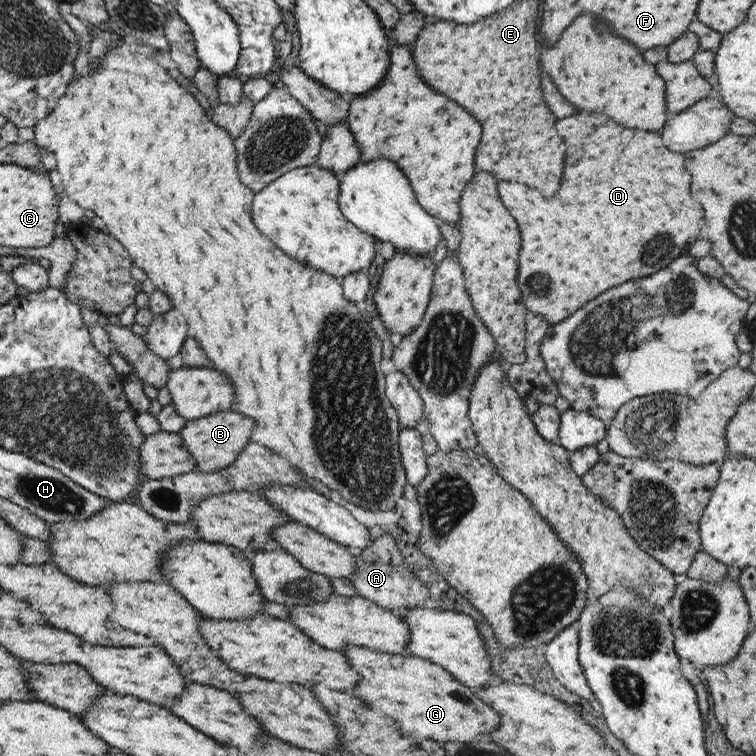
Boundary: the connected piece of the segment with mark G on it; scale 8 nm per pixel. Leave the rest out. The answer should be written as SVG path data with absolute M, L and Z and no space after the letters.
M345 645L341 651L359 676L351 690L353 696L371 708L379 708L399 730L407 732L405 736L423 736L435 742L487 740L487 732L499 724L493 710L473 698L465 685L438 664L408 653L391 654L351 645Z

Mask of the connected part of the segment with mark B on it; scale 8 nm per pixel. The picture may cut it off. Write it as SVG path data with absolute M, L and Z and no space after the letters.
M227 410L185 421L177 433L182 446L193 459L192 472L208 474L222 470L234 462L237 454L249 443L253 427L254 420L249 416Z

